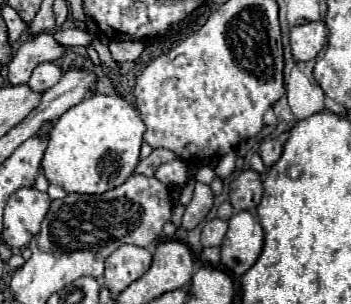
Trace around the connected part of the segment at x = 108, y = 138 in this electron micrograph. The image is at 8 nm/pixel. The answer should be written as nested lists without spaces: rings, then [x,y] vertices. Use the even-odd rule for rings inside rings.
[[[91,95],[53,123],[41,169],[67,193],[105,193],[125,183],[140,159],[145,123],[119,95]]]

